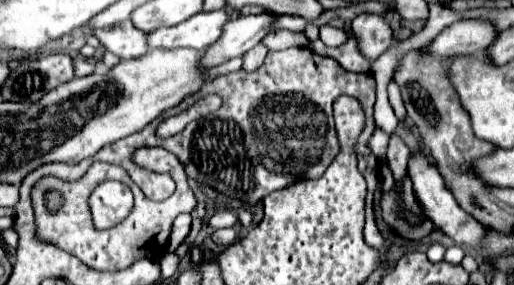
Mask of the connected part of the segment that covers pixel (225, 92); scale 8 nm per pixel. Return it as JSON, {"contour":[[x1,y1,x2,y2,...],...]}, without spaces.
{"contour":[[288,48,268,52,266,62,256,72,230,72,212,82,212,92,222,98,222,108,202,122,190,122,180,134,158,138,156,128,162,118,134,134,138,146,162,146,176,154,186,168,186,174,200,184,206,182,214,190,256,204,266,194,296,184,306,178,316,180,338,154,338,138,332,118,332,102,346,94,360,100,364,106,365,128,358,140,358,168,368,182,366,196,366,226,364,240,372,248,382,248,384,242,374,218,374,190,378,186,378,160,368,148,376,124,372,118,376,82,372,74,354,74,344,70,336,60,314,54,310,48]]}

